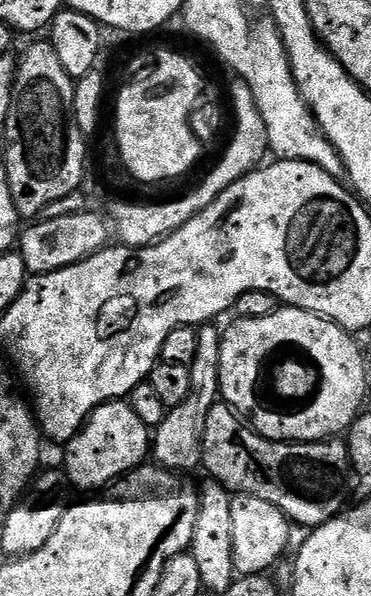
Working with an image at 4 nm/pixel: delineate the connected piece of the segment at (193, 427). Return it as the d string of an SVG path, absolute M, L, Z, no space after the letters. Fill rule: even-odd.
M215 323L199 325L198 351L194 354L194 362L190 368L190 394L182 406L174 406L162 418L162 422L154 429L150 440L150 456L159 467L167 468L177 474L192 474L195 468L201 467L204 459L204 426L206 414L221 399L220 366L222 364L222 332Z

